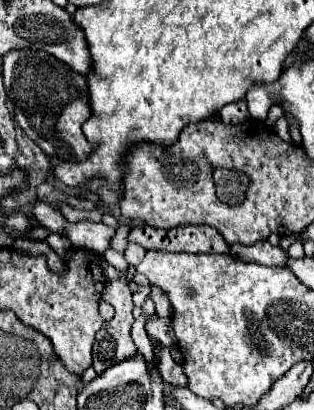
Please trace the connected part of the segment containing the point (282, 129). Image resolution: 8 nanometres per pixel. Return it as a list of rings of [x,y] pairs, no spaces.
[[[279,117],[279,119],[277,119],[277,123],[275,123],[275,133],[277,133],[285,143],[295,145],[293,139],[291,139],[291,135],[289,135],[289,123],[287,123],[285,117]]]

